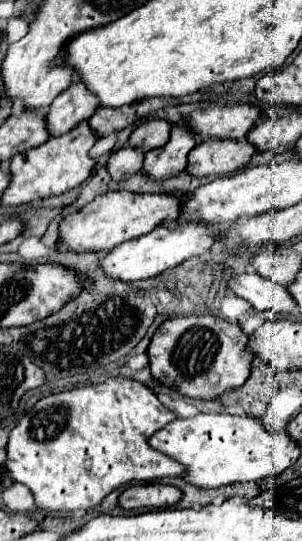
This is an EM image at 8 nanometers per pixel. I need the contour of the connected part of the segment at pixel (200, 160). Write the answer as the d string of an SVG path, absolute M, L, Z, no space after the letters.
M204 141L188 155L186 173L194 177L232 175L248 165L254 147L246 141Z

